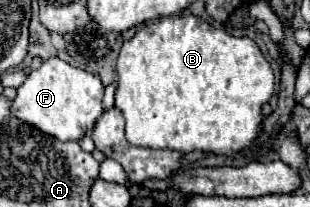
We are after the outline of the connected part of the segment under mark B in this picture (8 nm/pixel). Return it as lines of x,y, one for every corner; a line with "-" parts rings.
170,16
150,24
152,34
136,34
120,48
116,74
116,108
126,118
126,138
134,146
170,148
176,152
202,150
234,156
254,144
262,132
262,106
274,94
274,74
258,44
210,26
198,16

